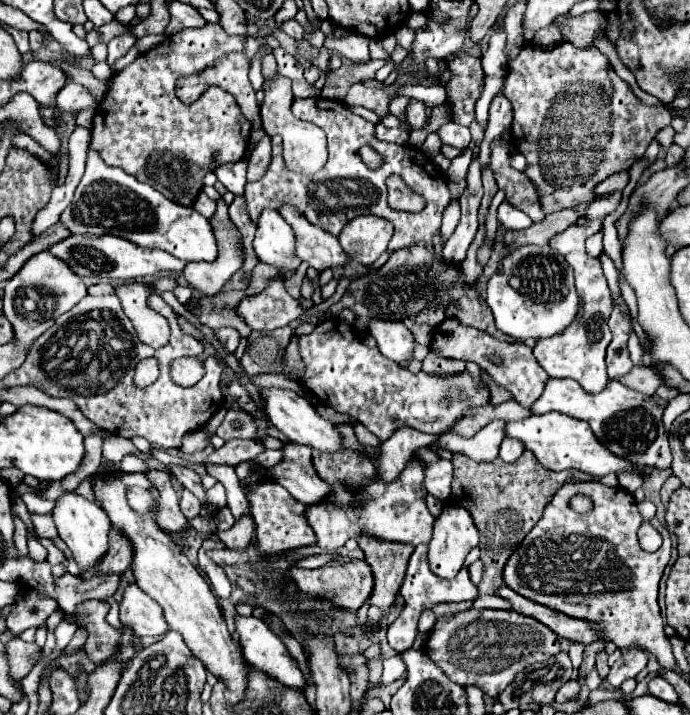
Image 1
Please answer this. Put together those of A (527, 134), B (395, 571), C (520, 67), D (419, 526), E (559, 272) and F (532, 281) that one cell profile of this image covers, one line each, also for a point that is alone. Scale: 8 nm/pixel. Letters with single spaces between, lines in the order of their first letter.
A C
B
D
E F

